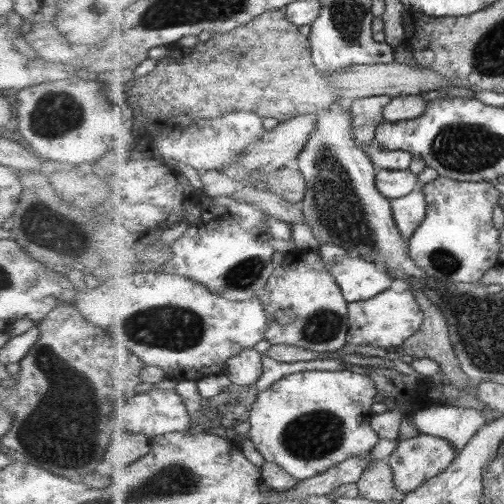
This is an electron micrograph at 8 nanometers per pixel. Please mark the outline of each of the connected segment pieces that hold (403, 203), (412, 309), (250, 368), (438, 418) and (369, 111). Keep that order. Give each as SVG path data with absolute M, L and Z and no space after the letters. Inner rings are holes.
M423 180L418 182L415 191L410 195L391 199L395 222L407 239L415 234L415 230L421 226L427 216L427 193L423 191L425 182Z
M389 289L375 298L351 302L349 309L350 328L347 342L357 346L366 344L381 348L401 347L403 342L421 328L425 318L419 301L409 289L402 292Z
M245 348L227 360L223 375L229 377L234 384L255 386L264 374L263 357L264 354L259 354L255 348Z
M434 405L416 413L413 423L422 434L443 438L461 453L489 420L481 410Z
M371 96L355 99L349 103L353 115L353 136L360 142L372 142L378 126L385 121L383 110L393 99L392 96Z

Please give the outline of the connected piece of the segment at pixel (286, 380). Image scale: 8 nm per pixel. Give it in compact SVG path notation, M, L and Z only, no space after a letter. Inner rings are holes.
M343 369L339 372L333 372L331 370L315 370L299 372L298 374L291 374L279 380L270 390L258 395L258 400L253 405L253 411L248 421L250 430L248 433L251 442L254 444L256 450L263 456L263 458L269 462L273 462L281 468L285 469L285 472L293 475L296 479L310 479L319 474L323 474L333 468L335 465L342 463L347 459L354 458L359 454L370 453L375 444L381 440L378 436L378 432L375 432L374 427L371 425L371 418L375 416L371 412L371 406L375 404L375 396L379 394L376 388L376 383L372 378L366 374L357 374L357 372L351 372L351 370Z

